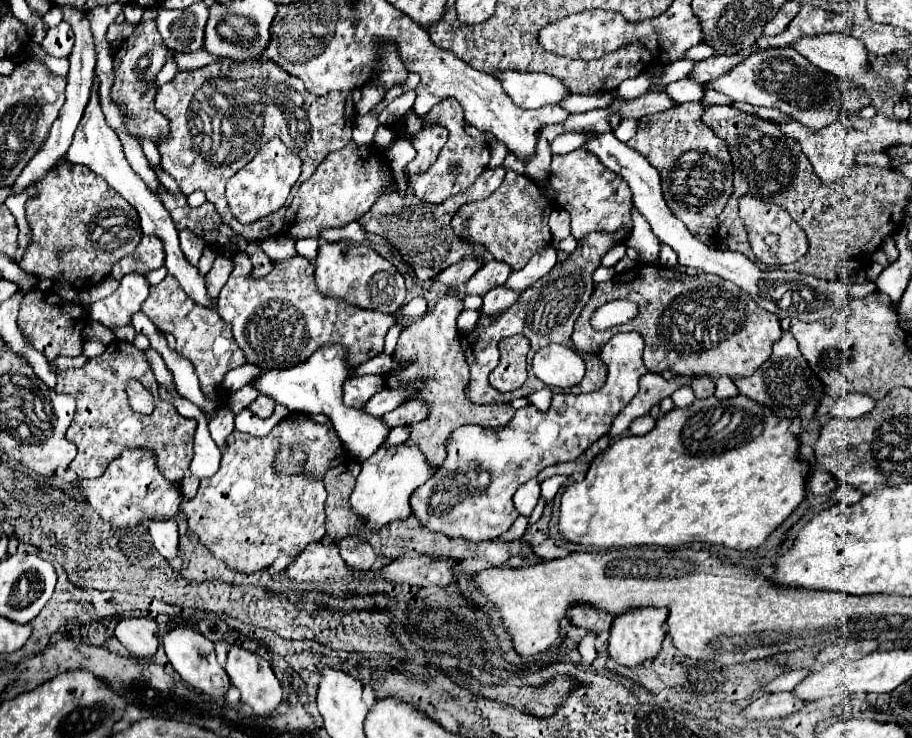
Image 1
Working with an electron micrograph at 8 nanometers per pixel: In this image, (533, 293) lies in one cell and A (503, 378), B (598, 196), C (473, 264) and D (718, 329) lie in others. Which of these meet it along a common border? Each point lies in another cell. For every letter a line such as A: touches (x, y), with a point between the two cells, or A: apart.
A: touches (499, 363)
B: touches (604, 231)
C: apart
D: touches (579, 315)

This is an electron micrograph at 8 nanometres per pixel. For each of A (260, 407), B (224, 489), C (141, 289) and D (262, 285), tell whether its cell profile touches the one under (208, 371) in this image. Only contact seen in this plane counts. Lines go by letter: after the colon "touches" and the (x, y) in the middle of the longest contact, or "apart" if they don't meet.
A: apart
B: apart
C: touches (145, 298)
D: touches (232, 334)

